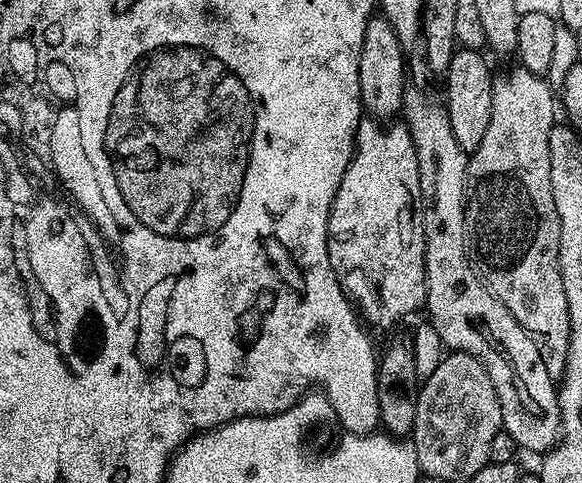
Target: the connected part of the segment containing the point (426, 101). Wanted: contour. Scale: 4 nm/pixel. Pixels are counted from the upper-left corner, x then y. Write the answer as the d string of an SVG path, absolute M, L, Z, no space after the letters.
M407 89L402 101L404 124L410 129L412 144L416 148L416 160L420 168L420 196L422 197L422 231L426 241L426 305L425 313L430 313L428 324L436 328L436 336L440 336L443 347L447 351L460 354L471 354L484 364L488 376L492 380L492 388L496 388L496 396L500 400L502 413L502 429L516 440L523 451L531 450L537 456L545 455L558 445L562 433L560 420L560 404L558 403L558 386L556 379L548 376L548 368L544 368L544 360L540 360L540 352L536 352L536 344L520 328L516 316L500 304L498 297L486 287L482 281L469 253L466 240L466 164L468 151L456 144L456 136L452 136L452 128L448 120L448 112L441 101L434 102L430 94L422 90Z

